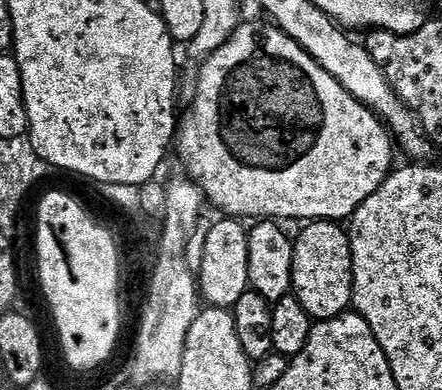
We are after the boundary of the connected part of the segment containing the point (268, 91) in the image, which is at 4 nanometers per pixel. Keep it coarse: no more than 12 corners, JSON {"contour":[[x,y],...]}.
{"contour":[[273,23],[200,62],[175,153],[229,219],[352,218],[395,141]]}

